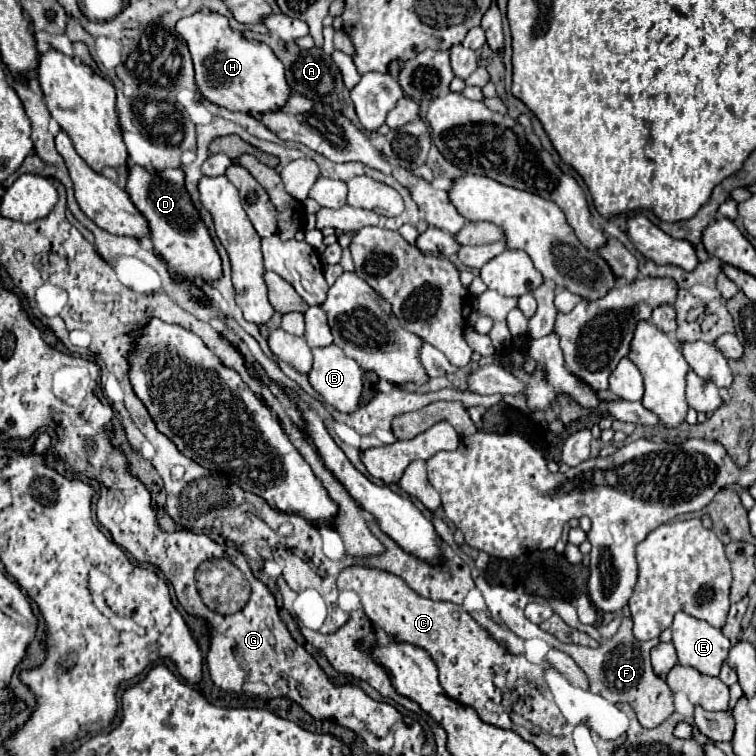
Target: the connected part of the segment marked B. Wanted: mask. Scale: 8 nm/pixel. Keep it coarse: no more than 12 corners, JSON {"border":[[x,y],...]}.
{"border":[[334,344],[312,352],[312,388],[354,412],[362,368]]}

